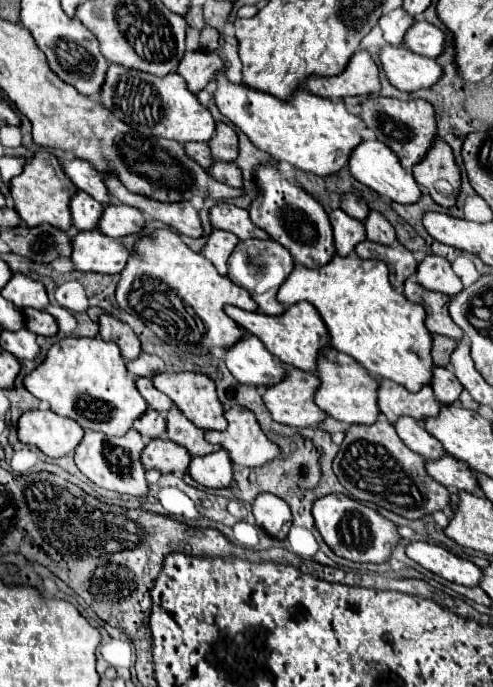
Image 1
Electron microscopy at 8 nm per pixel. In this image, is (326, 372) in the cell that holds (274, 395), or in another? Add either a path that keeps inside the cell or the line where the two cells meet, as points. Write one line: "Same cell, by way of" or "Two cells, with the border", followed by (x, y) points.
Two cells, with the border (315, 373), (318, 378), (318, 386), (313, 396), (314, 403), (321, 410), (323, 410), (325, 414), (327, 414), (327, 417)

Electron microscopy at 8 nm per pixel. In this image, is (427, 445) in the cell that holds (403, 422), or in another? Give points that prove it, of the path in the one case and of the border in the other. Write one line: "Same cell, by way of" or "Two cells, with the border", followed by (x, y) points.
Same cell, by way of (421, 437)

